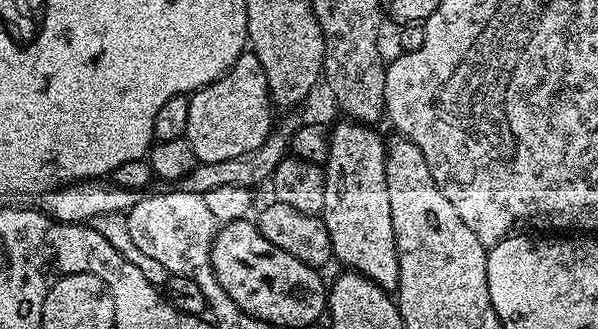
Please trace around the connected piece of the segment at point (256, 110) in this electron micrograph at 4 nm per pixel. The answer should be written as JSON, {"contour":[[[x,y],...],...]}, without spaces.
{"contour":[[[246,49],[214,83],[208,83],[189,95],[187,129],[183,138],[191,145],[198,163],[231,161],[233,157],[243,157],[243,153],[251,153],[259,149],[259,145],[267,141],[270,131],[275,126],[273,114],[275,111],[271,106],[267,75],[263,73],[263,65],[259,65],[259,57],[255,57],[252,50]]]}

